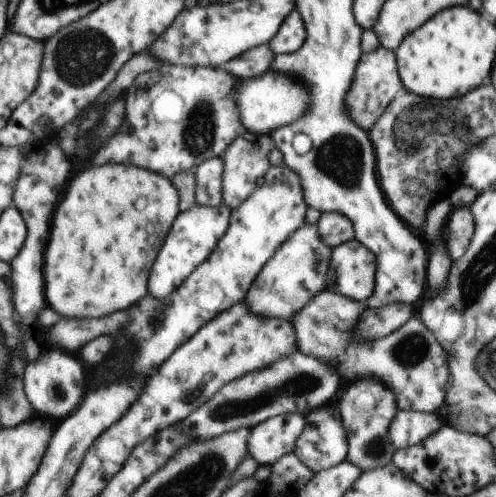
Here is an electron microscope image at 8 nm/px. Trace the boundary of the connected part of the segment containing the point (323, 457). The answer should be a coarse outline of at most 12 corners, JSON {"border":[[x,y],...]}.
{"border":[[339,406],[305,415],[294,453],[314,473],[347,460]]}

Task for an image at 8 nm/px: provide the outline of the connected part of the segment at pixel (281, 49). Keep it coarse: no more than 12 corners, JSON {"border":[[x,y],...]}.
{"border":[[294,10],[284,19],[269,47],[292,54],[304,44],[304,22]]}

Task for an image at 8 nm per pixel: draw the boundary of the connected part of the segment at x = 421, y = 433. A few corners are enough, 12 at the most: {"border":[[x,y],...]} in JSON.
{"border":[[398,409],[389,439],[413,447],[445,423],[438,412]]}

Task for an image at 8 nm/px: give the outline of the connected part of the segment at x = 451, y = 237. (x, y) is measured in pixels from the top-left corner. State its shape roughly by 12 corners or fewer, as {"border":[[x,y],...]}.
{"border":[[471,207],[454,208],[445,228],[448,252],[458,260],[475,230]]}

